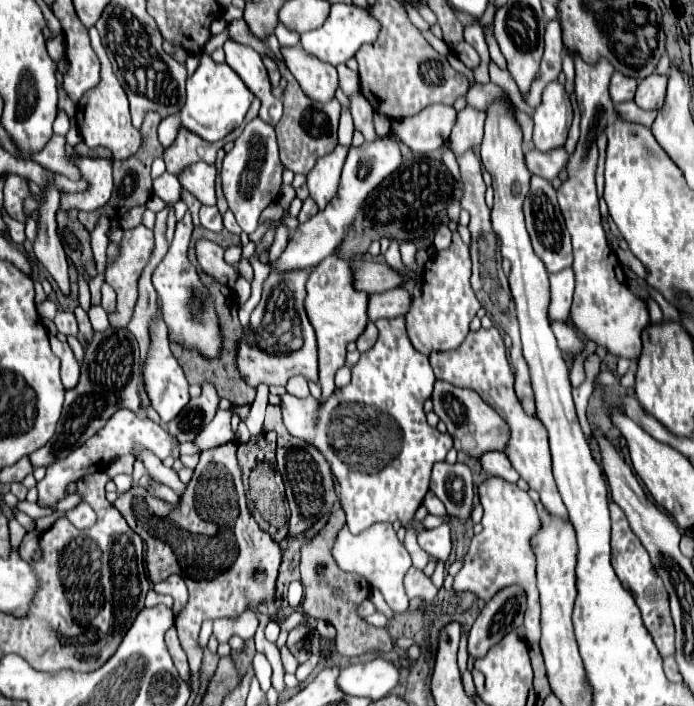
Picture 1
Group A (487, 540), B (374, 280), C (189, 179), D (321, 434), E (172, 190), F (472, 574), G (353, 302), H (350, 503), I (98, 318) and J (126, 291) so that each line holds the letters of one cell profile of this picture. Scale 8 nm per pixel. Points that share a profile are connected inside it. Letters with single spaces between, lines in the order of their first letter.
A F
B
C
D H
E
G
I
J

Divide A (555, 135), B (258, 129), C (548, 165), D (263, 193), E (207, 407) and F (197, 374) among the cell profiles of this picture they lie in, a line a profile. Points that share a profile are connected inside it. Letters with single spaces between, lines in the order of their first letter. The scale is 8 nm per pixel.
A
B D
C
E
F

